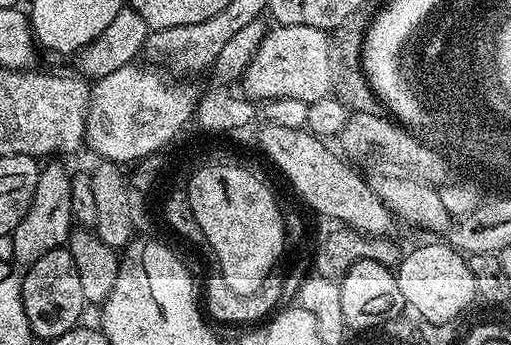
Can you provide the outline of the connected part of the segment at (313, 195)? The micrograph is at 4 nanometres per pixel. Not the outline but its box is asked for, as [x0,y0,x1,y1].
[263,124,393,236]

